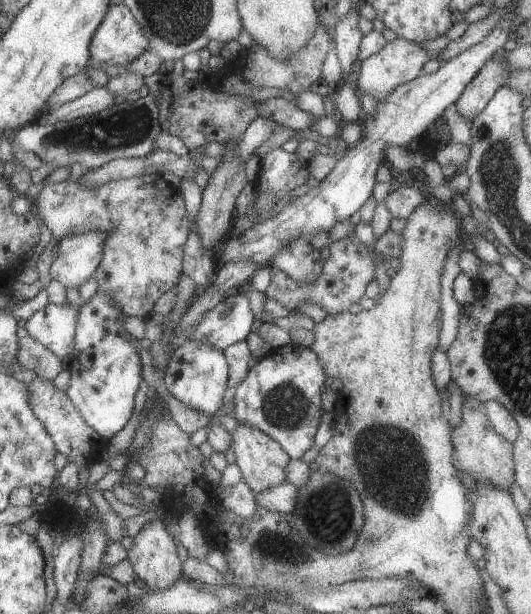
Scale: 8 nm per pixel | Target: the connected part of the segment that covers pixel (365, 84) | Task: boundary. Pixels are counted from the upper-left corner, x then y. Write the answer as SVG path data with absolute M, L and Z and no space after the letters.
M396 37L384 44L380 52L361 61L358 78L355 80L355 88L362 94L368 94L376 100L382 100L392 88L415 79L422 74L422 66L431 59L430 53L426 52L414 41Z

